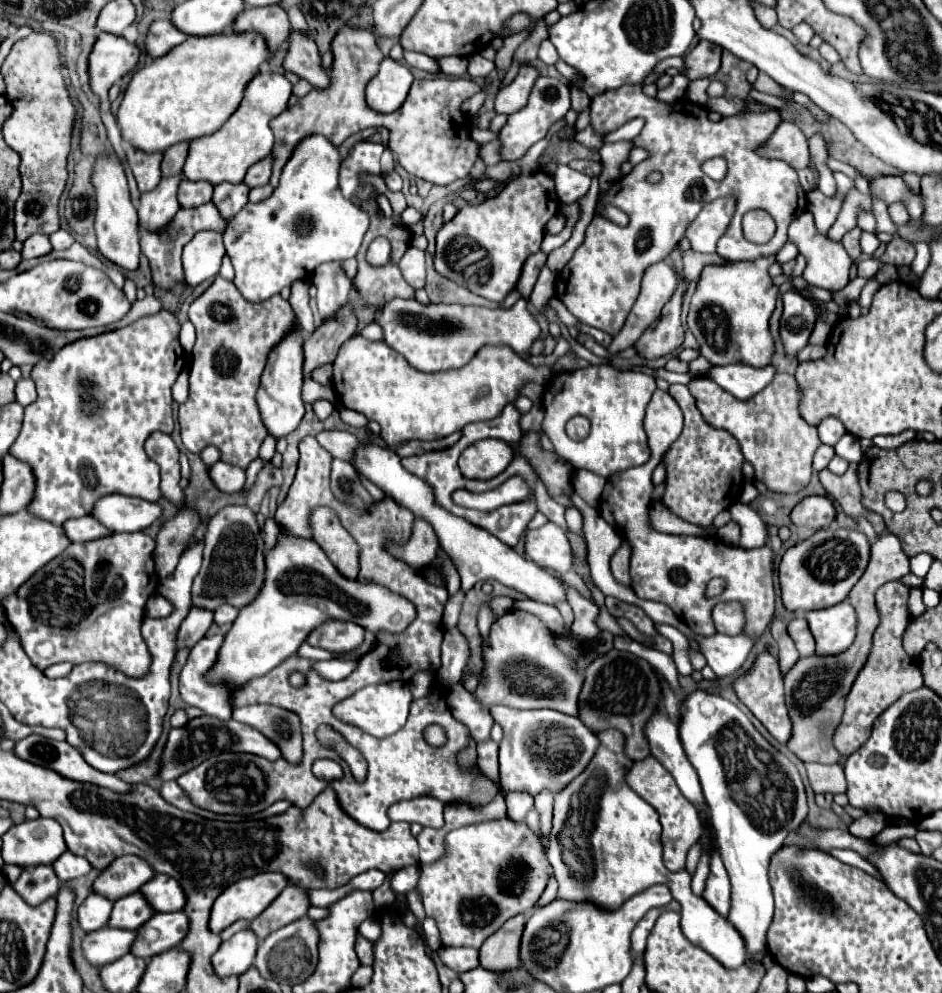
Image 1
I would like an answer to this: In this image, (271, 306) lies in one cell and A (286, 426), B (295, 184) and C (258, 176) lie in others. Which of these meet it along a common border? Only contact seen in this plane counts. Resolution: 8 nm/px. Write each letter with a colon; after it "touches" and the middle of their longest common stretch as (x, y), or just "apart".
A: touches (259, 381)
B: touches (251, 300)
C: apart

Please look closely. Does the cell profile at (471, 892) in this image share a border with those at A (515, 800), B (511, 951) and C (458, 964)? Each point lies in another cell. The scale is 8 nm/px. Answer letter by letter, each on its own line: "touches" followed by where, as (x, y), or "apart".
A: touches (514, 821)
B: touches (501, 926)
C: touches (461, 946)

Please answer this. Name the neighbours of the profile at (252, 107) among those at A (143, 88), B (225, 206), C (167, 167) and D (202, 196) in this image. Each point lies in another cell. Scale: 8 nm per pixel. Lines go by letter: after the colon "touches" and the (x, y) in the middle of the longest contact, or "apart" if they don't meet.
A: touches (231, 114)
B: touches (228, 182)
C: touches (186, 157)
D: touches (199, 180)

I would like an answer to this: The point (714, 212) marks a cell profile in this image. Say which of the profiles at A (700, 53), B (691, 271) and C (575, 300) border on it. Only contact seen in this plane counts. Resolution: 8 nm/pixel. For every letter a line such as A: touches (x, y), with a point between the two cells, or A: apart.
A: apart
B: touches (701, 252)
C: touches (730, 221)

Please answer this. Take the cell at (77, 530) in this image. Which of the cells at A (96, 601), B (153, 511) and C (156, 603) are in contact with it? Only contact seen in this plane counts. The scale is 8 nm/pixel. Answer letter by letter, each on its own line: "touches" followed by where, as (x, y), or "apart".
A: touches (92, 540)
B: touches (101, 522)
C: apart

